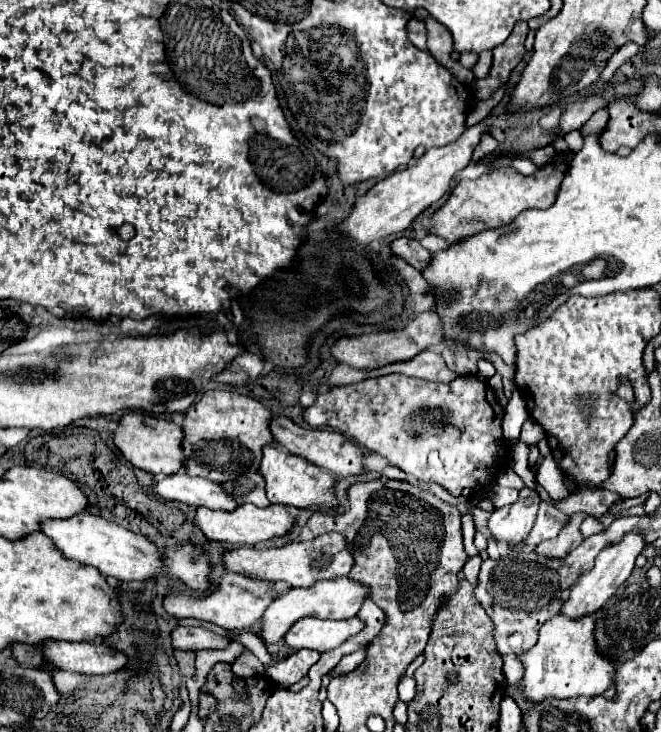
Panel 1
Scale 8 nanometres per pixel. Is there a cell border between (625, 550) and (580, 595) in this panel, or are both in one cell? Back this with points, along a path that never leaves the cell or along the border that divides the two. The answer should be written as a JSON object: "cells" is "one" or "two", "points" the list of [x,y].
{"cells":"one","points":[[599,585]]}

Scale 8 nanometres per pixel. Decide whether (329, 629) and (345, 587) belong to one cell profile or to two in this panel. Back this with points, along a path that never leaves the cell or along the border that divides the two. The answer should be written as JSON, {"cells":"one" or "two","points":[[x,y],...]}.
{"cells":"two","points":[[284,639],[285,634],[289,631],[289,628],[291,628],[291,626],[301,618],[313,617],[329,620],[344,620],[354,618],[357,615]]}

